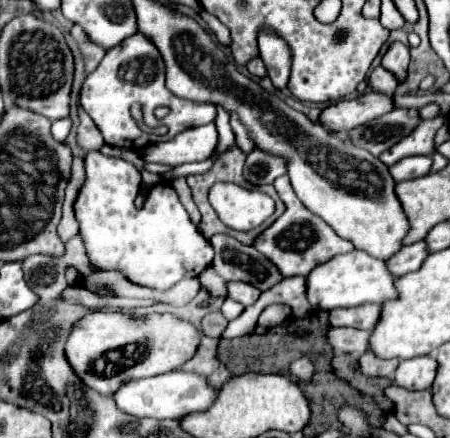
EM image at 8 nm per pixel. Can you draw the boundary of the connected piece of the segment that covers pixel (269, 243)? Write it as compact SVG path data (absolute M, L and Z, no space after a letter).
M281 176L275 180L273 184L277 184L277 193L287 210L283 216L279 216L267 230L263 230L255 242L253 248L257 248L265 258L269 258L277 270L281 272L283 278L287 276L307 276L311 272L313 266L337 256L337 254L347 254L351 252L355 246L349 240L339 238L331 226L327 226L319 216L313 216L307 208L303 208L301 200L295 196L289 178Z

